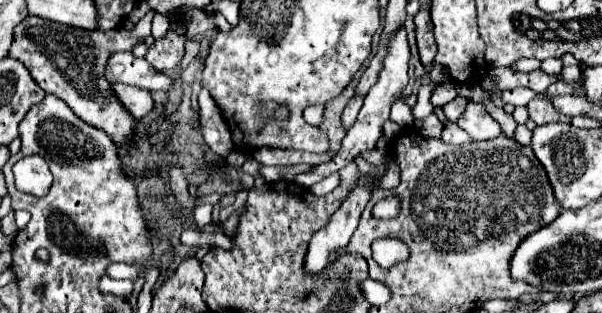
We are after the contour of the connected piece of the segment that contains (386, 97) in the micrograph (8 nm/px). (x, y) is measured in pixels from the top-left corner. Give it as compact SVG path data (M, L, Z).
M400 26L400 28L396 28L396 30L390 34L390 38L388 38L386 56L384 56L384 62L382 62L382 72L380 72L380 76L378 76L378 82L376 82L376 84L370 88L370 92L366 94L364 106L362 106L362 110L360 110L354 126L346 132L340 150L336 152L328 164L313 167L311 172L298 174L294 182L310 188L316 182L332 174L332 172L336 172L336 170L340 170L342 166L346 166L354 156L358 156L358 154L362 154L362 152L368 150L374 150L376 140L382 136L382 124L388 120L390 108L392 108L394 100L398 100L398 98L402 96L402 90L404 90L406 84L408 84L408 60L410 60L410 46L408 46L408 38L406 38L406 28Z

